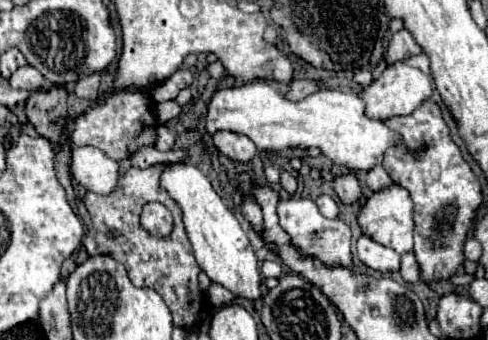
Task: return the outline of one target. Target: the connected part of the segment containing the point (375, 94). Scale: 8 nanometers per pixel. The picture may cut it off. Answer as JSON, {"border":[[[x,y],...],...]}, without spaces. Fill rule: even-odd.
{"border":[[[400,62],[400,64],[388,66],[376,82],[372,82],[368,88],[364,88],[360,92],[360,96],[366,102],[368,116],[372,116],[374,120],[388,120],[388,118],[394,118],[394,116],[408,116],[422,102],[426,102],[432,96],[432,80],[422,70],[412,68],[406,62]]]}

